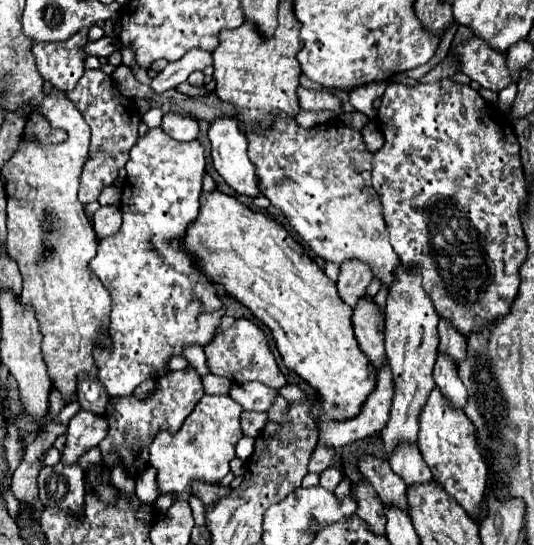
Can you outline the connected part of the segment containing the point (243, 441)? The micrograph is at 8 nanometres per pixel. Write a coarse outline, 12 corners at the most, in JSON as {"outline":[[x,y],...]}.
{"outline":[[242,436],[236,456],[248,460],[254,450],[254,438]]}

